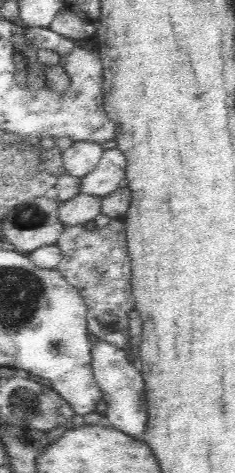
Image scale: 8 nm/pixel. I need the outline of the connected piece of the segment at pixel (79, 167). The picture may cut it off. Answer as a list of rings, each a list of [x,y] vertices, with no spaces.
[[[73,142],[68,150],[61,152],[63,167],[70,176],[82,178],[92,172],[105,149],[96,142]]]

